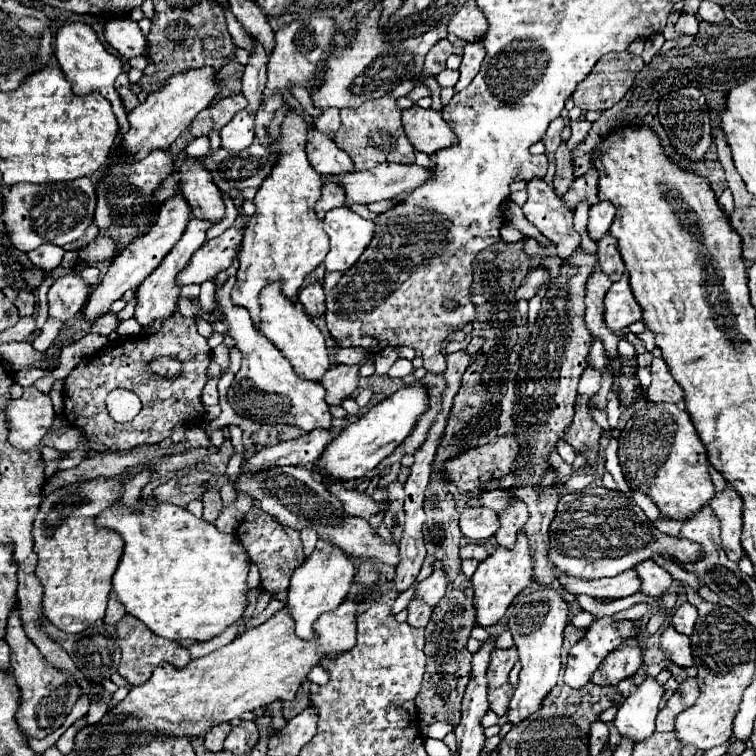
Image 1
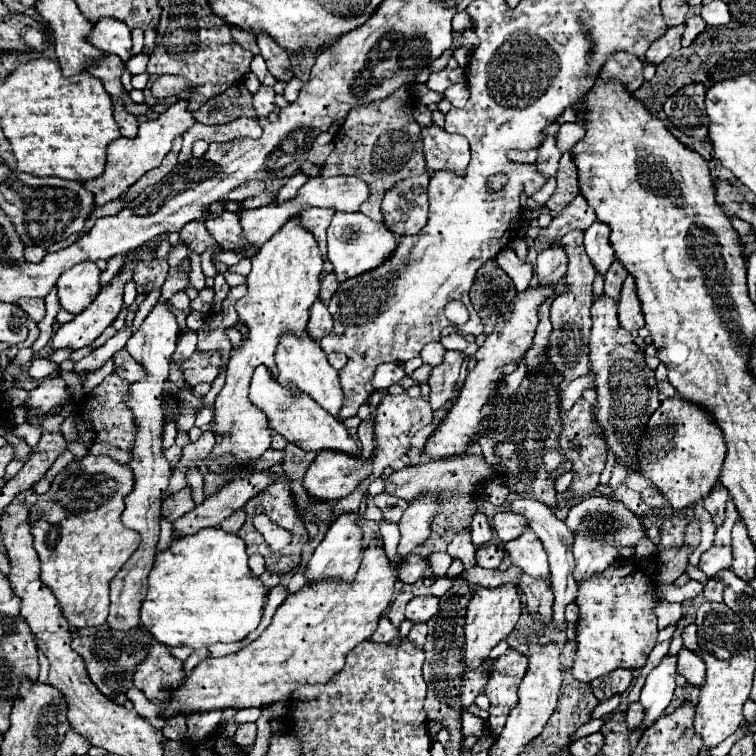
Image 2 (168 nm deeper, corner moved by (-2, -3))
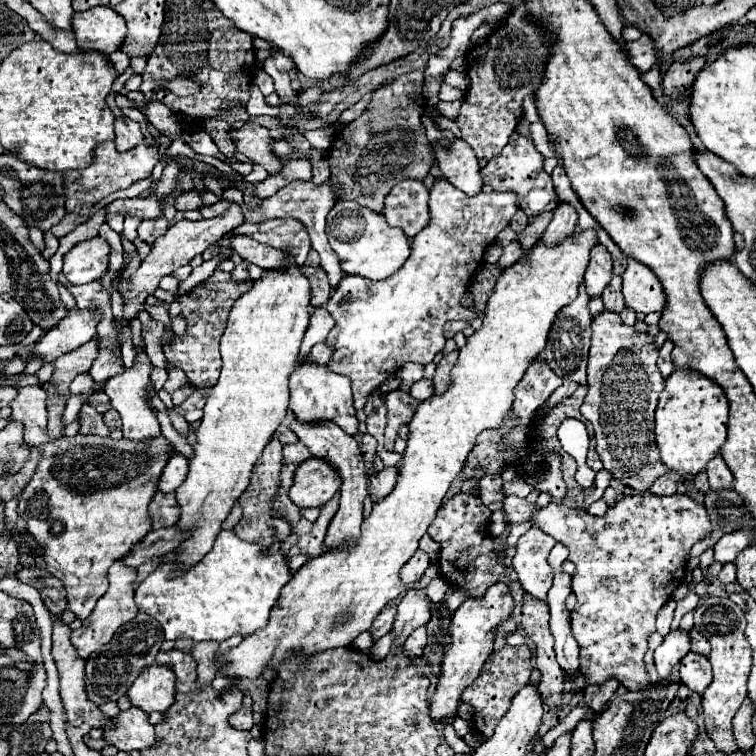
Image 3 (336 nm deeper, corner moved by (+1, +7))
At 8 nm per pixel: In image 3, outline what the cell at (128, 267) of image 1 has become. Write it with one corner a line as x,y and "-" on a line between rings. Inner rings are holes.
71,309
65,319
61,319
35,343
33,355
41,355
45,361
55,361
63,353
77,349
97,335
99,319
99,309

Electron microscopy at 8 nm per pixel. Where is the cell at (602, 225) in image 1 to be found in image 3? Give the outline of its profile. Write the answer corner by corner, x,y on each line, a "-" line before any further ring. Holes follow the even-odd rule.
597,243
591,249
591,261
585,271
585,289
589,297
601,295
607,281
613,277
613,263
611,263
611,253
607,251
605,245

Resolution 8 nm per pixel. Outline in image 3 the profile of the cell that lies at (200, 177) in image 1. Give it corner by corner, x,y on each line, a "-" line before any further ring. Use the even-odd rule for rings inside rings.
229,233
229,241
231,247
249,263
255,263
261,269
275,269
275,265
283,265
283,251
273,249
269,245
257,243
253,241
253,237
249,235
241,235
241,233

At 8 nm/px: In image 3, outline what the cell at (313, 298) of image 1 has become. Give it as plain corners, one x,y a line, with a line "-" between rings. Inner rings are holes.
315,307
315,309
313,309
313,315
311,315
311,321
309,321
309,327
307,327
307,331
305,331
303,343
301,343
299,359
305,359
315,343
325,341
327,333
329,333
331,329
333,329
333,317
329,315
329,311
327,311
325,307

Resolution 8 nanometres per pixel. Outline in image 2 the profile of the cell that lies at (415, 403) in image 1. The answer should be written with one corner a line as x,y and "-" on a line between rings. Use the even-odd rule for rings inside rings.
320,451
312,465
308,467
302,485
308,495
314,495
314,499
326,499
326,501
338,501
346,495
350,495
360,481
364,481
372,473
372,459
364,461
362,457
352,457
346,453
336,451

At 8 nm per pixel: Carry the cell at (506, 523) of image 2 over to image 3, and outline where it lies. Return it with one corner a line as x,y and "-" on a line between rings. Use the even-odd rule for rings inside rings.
631,495
621,499
615,507
607,509
605,517
593,517
567,505
555,505
553,501
545,507
537,507
537,503
529,503
527,499
505,497
503,511
507,515
507,523
537,525
553,539
563,541
569,549
569,561
573,561
577,567
573,573
573,593
577,597
577,605
571,611
571,631
575,641
579,643
579,671
587,677
587,683
599,685
615,677
629,691
635,691
637,687
649,683
643,665
647,637
655,631
657,611
667,603
675,587
683,581
683,575
687,571
687,555
693,543
697,543
711,531
703,505
697,505
691,497
681,495

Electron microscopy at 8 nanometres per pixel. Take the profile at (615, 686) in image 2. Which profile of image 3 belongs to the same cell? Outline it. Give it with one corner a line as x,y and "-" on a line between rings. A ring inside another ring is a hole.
611,679
607,683
603,683
601,687
599,685
587,685
583,689
583,697
585,697
585,705
593,711
593,713
599,713
613,697
613,693
617,691
619,687
619,681

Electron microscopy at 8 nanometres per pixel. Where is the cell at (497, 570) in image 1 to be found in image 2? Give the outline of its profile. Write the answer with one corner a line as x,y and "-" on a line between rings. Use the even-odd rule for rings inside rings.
506,583
504,587
496,587
496,589
478,587
474,591
466,611
464,645
460,649
466,671
476,671
490,657
490,651
512,633
512,629
518,623
518,617
520,617
520,593
514,583

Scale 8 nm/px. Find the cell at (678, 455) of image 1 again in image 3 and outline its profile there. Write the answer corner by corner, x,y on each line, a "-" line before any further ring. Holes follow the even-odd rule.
691,369
673,371
673,377
665,381
665,389
659,395
659,403
655,411
655,443
661,453
661,461
667,465
667,469
681,473
685,479
693,479
695,475
705,471
707,463
719,453
721,445
725,443
727,411
729,411
727,397
717,383

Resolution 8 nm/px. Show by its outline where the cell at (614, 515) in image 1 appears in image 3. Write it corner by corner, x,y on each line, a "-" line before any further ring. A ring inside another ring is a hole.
735,531
735,533
725,533
717,545
713,547
715,551
715,561
719,563
731,563
735,561
735,557
739,555
741,549
745,549
749,543
753,541
753,537
747,531

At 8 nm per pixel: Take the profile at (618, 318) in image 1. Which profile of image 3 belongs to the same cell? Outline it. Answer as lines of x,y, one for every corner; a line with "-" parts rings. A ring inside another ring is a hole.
629,259
629,267
623,273
623,297
625,305
641,315
661,311
665,305
659,279
635,259

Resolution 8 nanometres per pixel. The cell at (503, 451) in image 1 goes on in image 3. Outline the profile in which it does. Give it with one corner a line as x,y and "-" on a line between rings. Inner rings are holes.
385,467
383,471
369,477
369,493
377,499
387,497
395,489
397,477
399,477
399,467

